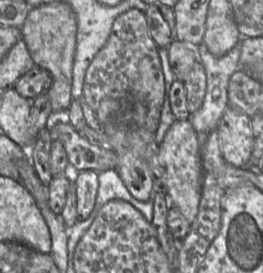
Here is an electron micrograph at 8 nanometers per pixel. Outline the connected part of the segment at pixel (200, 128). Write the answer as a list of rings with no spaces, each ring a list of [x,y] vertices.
[[[202,42],[197,46],[197,59],[206,72],[206,94],[201,107],[188,119],[197,133],[200,150],[209,134],[218,128],[220,119],[229,106],[228,84],[232,74],[239,69],[241,43],[221,57],[212,55]]]

